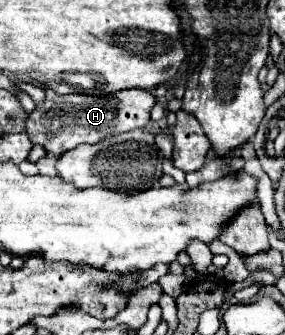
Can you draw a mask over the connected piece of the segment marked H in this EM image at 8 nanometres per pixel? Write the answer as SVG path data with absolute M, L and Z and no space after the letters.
M48 88L46 100L38 104L34 112L28 116L26 132L32 144L44 146L52 156L58 158L80 144L96 144L98 140L110 138L112 134L144 128L150 122L150 110L154 104L156 98L152 96L152 92L142 92L142 88L128 88L126 92L116 92L114 96L58 96Z

